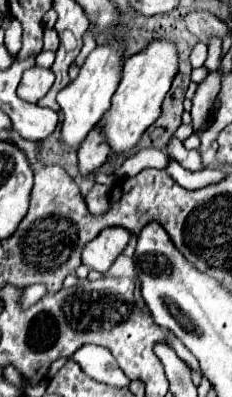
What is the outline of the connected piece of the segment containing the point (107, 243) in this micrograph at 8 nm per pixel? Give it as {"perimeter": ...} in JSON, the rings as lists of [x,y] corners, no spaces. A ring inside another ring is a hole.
{"perimeter":[[[103,228],[101,234],[83,248],[83,264],[105,274],[115,258],[125,250],[129,236],[131,234],[125,228]]]}

